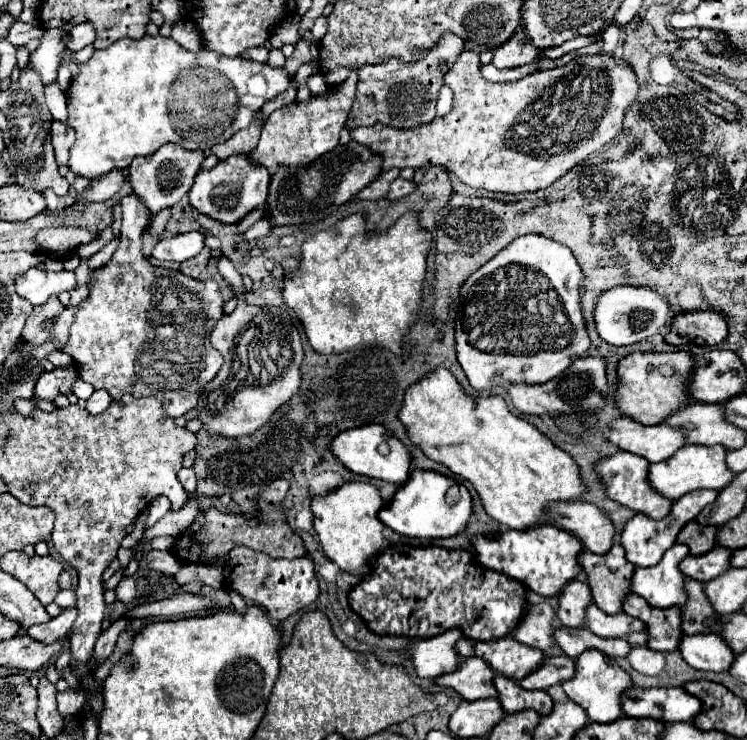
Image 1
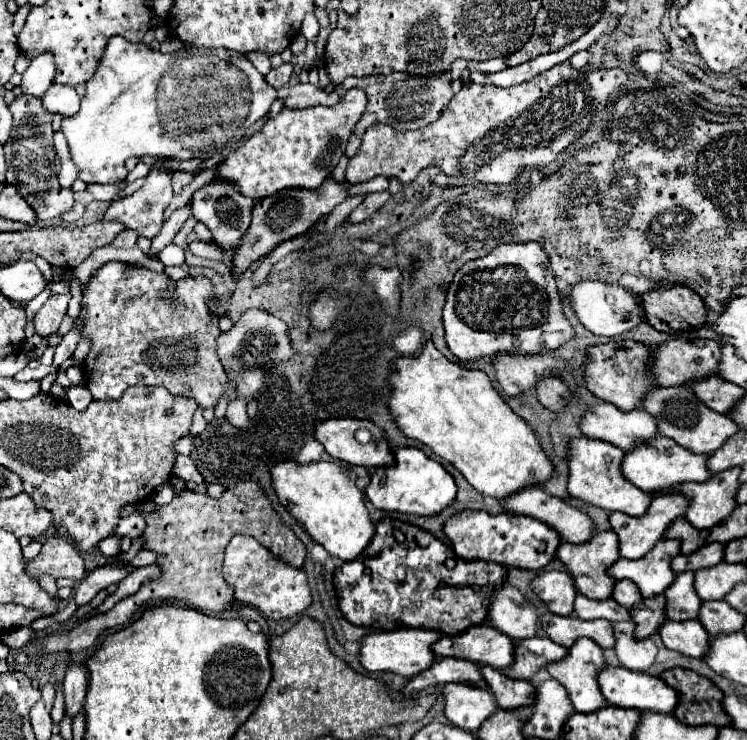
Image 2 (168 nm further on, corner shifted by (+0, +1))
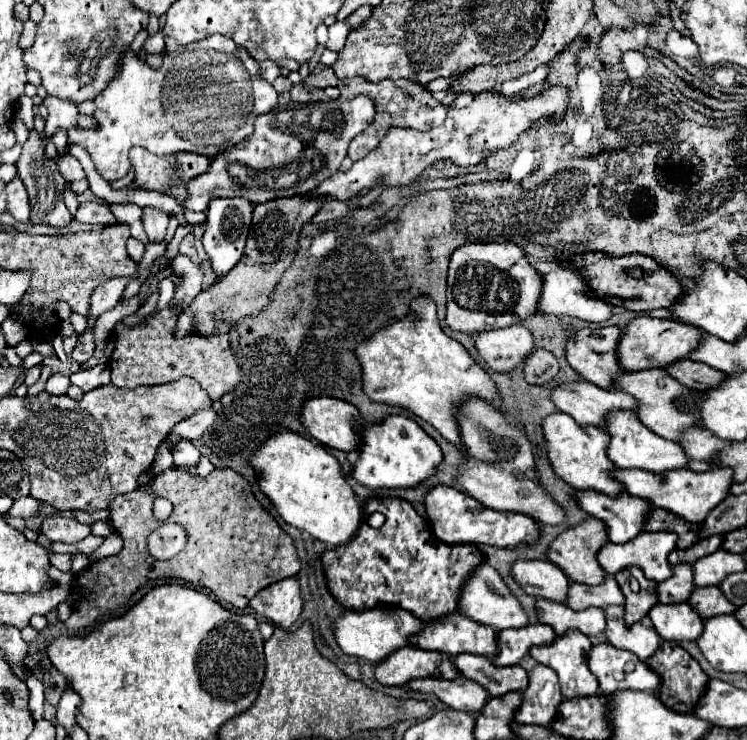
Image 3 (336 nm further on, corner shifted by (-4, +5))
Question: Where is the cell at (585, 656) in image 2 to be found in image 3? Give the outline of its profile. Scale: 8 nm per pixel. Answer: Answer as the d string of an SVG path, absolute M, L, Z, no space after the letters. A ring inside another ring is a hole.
M569 629L565 635L555 637L553 643L549 645L535 645L529 649L529 655L537 661L543 663L547 667L551 667L557 675L559 675L559 685L561 685L561 693L563 697L587 697L587 695L597 695L599 691L599 681L597 677L593 677L593 673L587 667L587 653L591 649L591 641L587 635L583 635L577 629Z

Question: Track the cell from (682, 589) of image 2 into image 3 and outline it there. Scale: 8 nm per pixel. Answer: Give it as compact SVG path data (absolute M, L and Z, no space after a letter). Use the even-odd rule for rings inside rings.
M679 563L673 567L673 575L657 585L659 603L683 603L695 589L693 571L689 563Z

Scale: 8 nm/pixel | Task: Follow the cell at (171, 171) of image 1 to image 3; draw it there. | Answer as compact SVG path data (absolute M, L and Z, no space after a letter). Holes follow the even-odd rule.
M145 207L143 223L145 223L145 231L147 231L147 237L149 237L149 243L161 243L165 239L165 231L167 231L167 223L169 223L169 215L167 213L163 213L161 209Z

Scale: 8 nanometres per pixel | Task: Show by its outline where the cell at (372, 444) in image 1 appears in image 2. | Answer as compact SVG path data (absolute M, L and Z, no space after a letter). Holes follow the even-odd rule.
M329 419L329 421L317 423L315 439L325 447L325 451L331 457L335 457L339 461L347 461L351 465L361 465L361 467L371 467L371 469L393 467L393 449L391 449L391 443L389 443L387 437L383 437L383 429L373 425L371 421L361 421L361 419ZM359 429L367 429L373 435L369 443L359 443L355 439L355 433Z

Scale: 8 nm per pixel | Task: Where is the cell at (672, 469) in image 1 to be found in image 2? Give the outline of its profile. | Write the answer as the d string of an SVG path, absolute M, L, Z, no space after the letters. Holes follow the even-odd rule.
M657 437L657 441L653 441L653 445L641 445L641 449L637 449L637 453L625 453L621 469L623 469L623 475L635 487L653 495L659 491L665 493L665 491L669 491L681 483L709 481L713 477L713 471L707 467L707 461L709 461L709 455L693 453L693 451L677 445L673 439Z

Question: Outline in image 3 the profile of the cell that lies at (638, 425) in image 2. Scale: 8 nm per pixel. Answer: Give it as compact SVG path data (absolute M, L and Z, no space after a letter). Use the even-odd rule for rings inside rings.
M589 381L561 383L551 391L557 411L571 415L581 425L603 427L605 413L613 409L635 411L637 401L619 389L601 389Z

